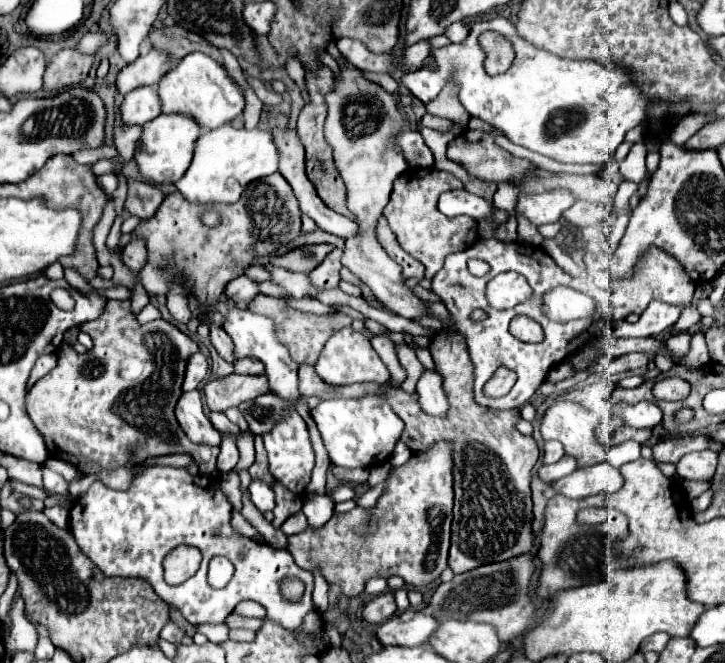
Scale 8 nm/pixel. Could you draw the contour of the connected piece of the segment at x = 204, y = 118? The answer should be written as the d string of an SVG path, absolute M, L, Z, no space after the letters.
M204 53L186 55L158 85L158 95L162 101L164 113L188 113L204 129L216 129L224 123L230 123L244 111L244 95L238 85L228 77L224 67L210 59Z

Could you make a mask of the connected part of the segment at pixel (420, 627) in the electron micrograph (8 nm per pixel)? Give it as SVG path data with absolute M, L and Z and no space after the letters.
M408 609L380 625L376 635L382 645L414 647L430 643L430 637L438 631L438 625L442 625L442 621L438 621L434 615Z

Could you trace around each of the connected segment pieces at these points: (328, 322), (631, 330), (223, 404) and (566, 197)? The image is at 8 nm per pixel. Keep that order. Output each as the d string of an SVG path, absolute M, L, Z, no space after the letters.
M258 295L254 297L254 301L248 307L252 313L260 313L266 315L270 319L276 321L278 325L278 335L280 341L290 349L290 355L296 363L306 363L306 365L316 365L318 361L318 353L322 349L322 345L326 345L326 341L342 327L348 327L352 323L352 319L344 313L328 313L328 315L312 315L312 313L302 313L292 309L284 299L274 299L274 297L266 297L266 295Z
M652 301L640 315L638 323L630 325L626 321L616 321L610 333L614 337L656 337L666 329L674 327L680 317L680 311L682 307L668 307L660 301Z
M226 375L222 379L208 381L202 389L210 411L226 411L242 401L250 401L258 395L270 393L268 379L264 375Z
M566 189L542 193L542 195L526 195L518 199L516 211L528 217L534 225L552 223L554 219L562 217L562 211L566 211L575 203L572 195L572 192Z

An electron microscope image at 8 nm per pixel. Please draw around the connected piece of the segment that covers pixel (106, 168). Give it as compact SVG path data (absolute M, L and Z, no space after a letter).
M100 159L94 163L94 173L96 175L104 175L104 173L112 173L112 175L120 175L120 171L116 171L116 165L110 159Z

